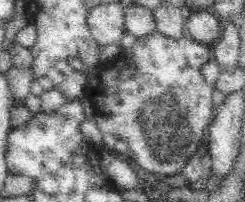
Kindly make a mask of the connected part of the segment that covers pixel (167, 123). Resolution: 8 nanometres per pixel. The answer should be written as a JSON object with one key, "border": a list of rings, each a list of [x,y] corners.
{"border":[[[158,31],[148,33],[145,37],[136,39],[131,48],[122,49],[120,54],[109,63],[102,63],[94,65],[86,74],[87,83],[85,84],[84,96],[89,99],[91,105],[93,106],[93,114],[96,124],[98,125],[99,131],[104,141],[104,145],[108,148],[112,148],[115,154],[126,159],[133,160],[136,164],[139,164],[147,172],[152,172],[153,174],[159,174],[159,176],[171,177],[179,174],[187,163],[188,158],[192,155],[200,153],[206,145],[206,133],[208,131],[208,126],[214,117],[214,106],[213,97],[217,94],[210,83],[207,83],[202,75],[202,66],[206,62],[213,60],[212,47],[204,45],[202,43],[194,41],[186,34],[183,34],[178,38],[166,37],[160,34]]]}

